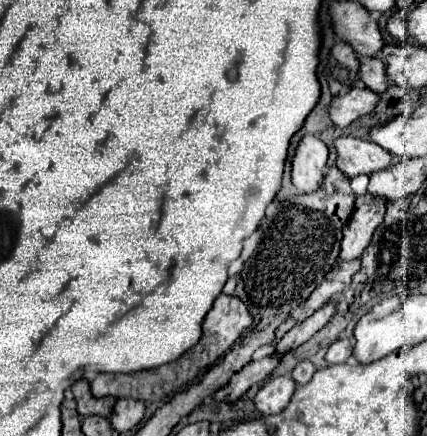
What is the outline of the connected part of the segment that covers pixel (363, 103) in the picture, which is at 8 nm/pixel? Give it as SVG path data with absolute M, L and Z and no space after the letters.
M352 88L346 94L342 94L342 96L338 94L332 98L328 116L334 126L346 128L356 118L372 112L376 104L378 104L378 94L374 94L368 88Z

